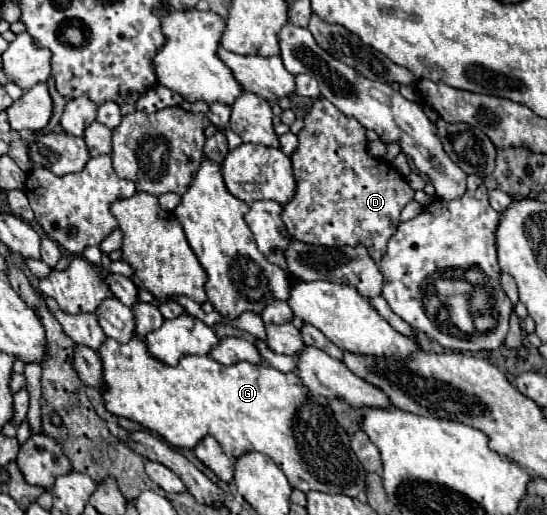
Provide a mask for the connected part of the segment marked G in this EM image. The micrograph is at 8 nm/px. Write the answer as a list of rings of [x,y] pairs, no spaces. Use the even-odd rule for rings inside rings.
[[[132,336],[132,340],[126,344],[106,338],[98,350],[98,356],[104,368],[104,386],[100,394],[106,410],[116,416],[138,422],[140,426],[160,434],[172,446],[194,448],[206,434],[210,434],[218,440],[218,444],[230,458],[238,458],[240,454],[250,450],[270,456],[286,474],[290,486],[300,488],[302,492],[318,490],[352,498],[358,498],[364,492],[366,470],[356,460],[356,454],[350,448],[348,434],[344,430],[338,432],[336,420],[326,398],[308,396],[306,388],[300,384],[300,378],[294,372],[278,372],[266,362],[238,362],[232,366],[224,366],[212,360],[210,356],[186,356],[186,360],[180,360],[176,366],[168,366],[148,352],[146,342],[140,336]]]

